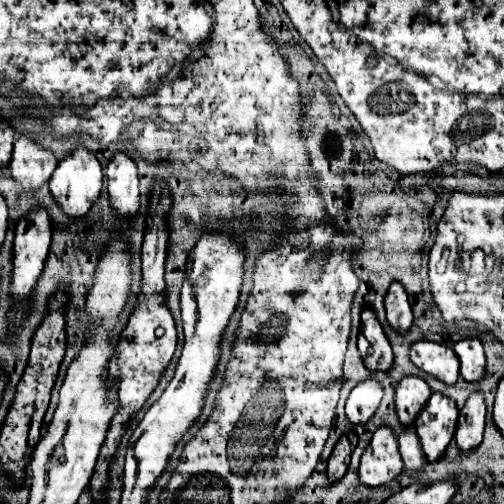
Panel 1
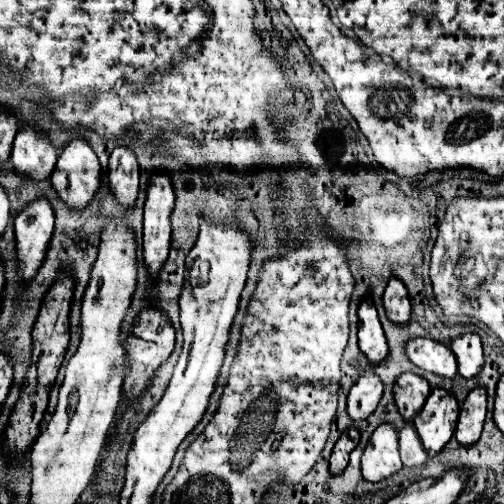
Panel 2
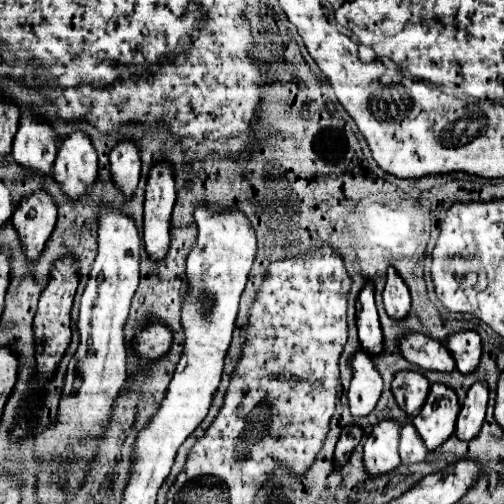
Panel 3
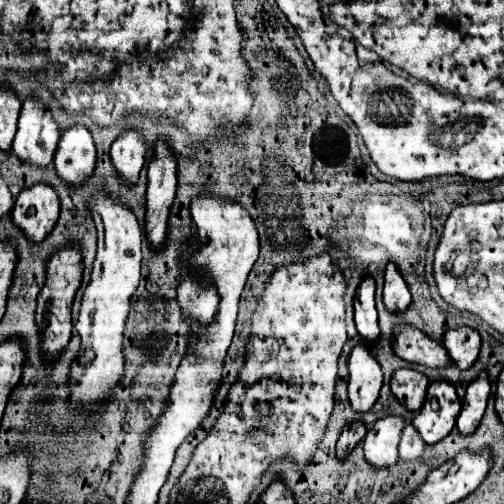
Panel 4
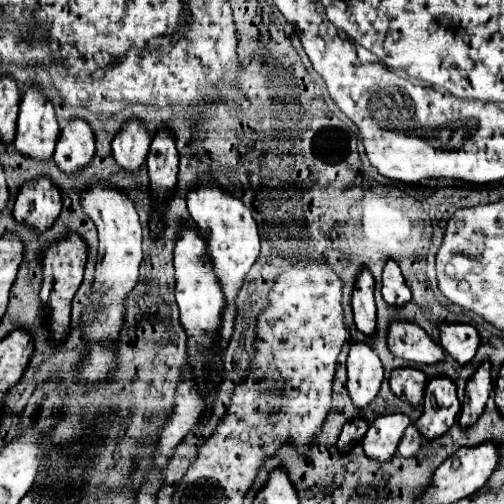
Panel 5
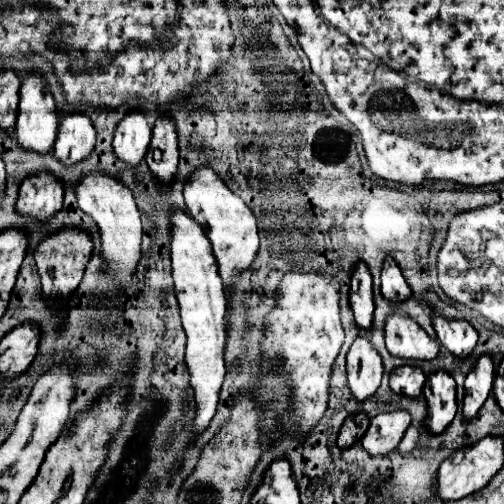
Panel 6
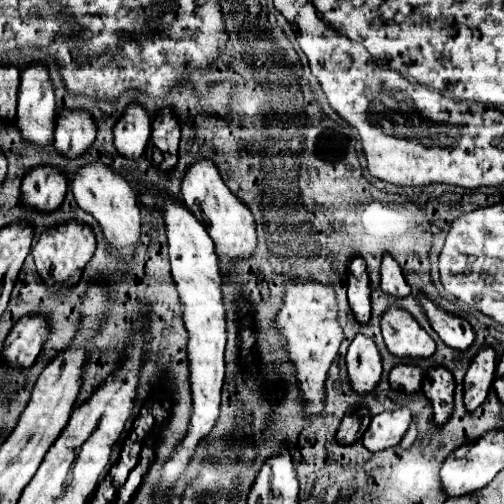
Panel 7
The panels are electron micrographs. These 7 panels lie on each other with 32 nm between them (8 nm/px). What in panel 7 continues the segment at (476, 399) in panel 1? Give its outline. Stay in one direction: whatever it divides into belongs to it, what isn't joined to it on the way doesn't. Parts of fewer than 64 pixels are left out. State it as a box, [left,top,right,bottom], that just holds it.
[464,346,498,412]

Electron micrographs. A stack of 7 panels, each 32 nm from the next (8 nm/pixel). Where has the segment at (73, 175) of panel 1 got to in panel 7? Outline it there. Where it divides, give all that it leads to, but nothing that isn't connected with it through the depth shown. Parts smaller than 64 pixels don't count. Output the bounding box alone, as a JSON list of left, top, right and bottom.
[56,110,96,156]

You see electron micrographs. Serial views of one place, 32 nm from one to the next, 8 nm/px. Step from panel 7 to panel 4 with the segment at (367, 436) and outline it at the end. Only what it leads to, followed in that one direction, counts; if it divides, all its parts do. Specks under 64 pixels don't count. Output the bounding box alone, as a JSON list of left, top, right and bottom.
[364,416,408,468]

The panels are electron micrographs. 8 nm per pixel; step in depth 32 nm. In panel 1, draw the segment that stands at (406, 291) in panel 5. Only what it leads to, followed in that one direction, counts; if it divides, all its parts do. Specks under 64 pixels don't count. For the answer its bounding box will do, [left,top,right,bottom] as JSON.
[384,282,412,332]

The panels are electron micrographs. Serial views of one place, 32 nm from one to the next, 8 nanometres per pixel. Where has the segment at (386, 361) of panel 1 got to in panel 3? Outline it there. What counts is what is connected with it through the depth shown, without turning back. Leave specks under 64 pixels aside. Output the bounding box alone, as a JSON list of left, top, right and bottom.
[356,284,382,356]

